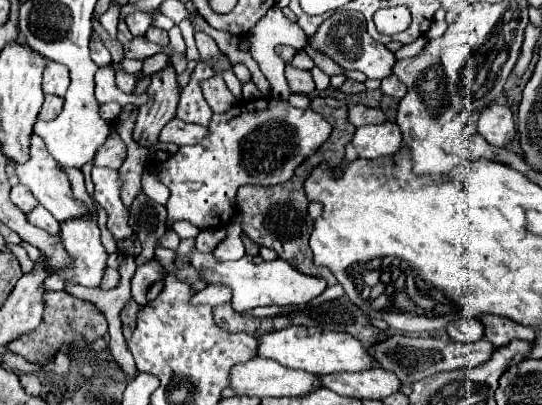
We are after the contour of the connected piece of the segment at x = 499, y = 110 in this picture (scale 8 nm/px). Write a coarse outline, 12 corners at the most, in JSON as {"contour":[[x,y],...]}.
{"contour":[[509,106],[479,110],[477,132],[493,146],[513,140]]}

